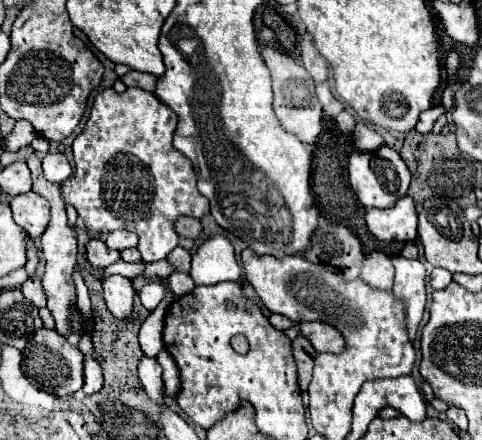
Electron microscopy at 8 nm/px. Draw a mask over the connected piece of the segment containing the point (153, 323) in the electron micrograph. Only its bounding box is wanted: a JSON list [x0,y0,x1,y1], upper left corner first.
[138,279,174,357]

